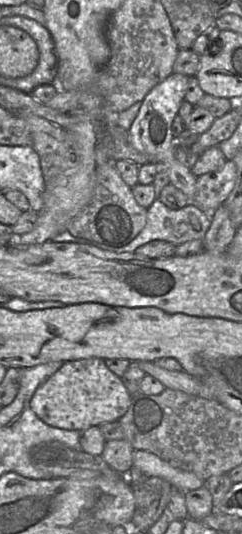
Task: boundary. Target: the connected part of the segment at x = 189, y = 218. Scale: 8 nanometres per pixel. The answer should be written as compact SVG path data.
M157 198L154 200L152 205L147 209L147 220L144 228L140 233L127 245L121 247L112 247L105 244L100 244L97 242L89 241L82 238L74 237L68 231L63 231L56 235L52 241L54 242L68 242L68 243L77 243L92 246L103 251L115 252L115 253L134 253L136 248L150 242L152 240L162 240L173 245L179 245L187 241L200 239L203 240L206 231L208 230L211 224L211 217L209 213L204 213L194 204L189 204L181 209L172 210L166 207L161 201Z

